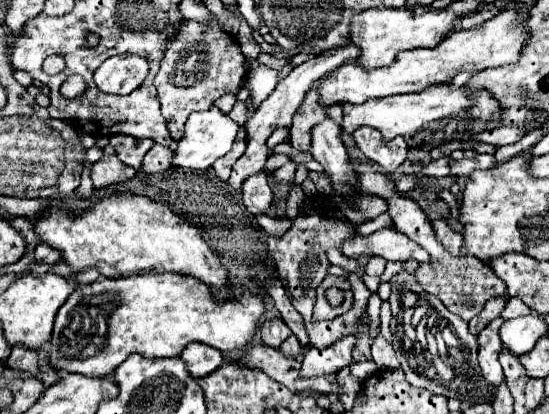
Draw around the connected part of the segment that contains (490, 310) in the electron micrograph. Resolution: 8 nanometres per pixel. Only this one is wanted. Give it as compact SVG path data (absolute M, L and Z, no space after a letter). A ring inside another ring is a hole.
M494 298L494 300L490 300L490 302L476 314L476 318L472 318L472 320L468 322L468 330L470 330L474 336L478 336L480 330L484 330L494 318L500 316L500 312L504 310L504 306L506 306L506 298Z

